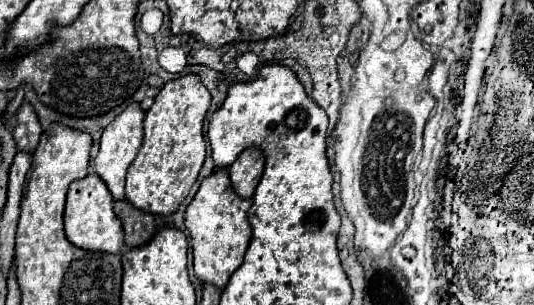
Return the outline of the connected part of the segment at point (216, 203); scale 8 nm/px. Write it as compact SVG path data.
M227 168L215 170L201 182L195 198L185 210L185 228L191 236L195 272L203 284L225 288L231 274L243 264L243 256L251 240L251 224L247 220L249 208L251 198L241 198L233 190Z

